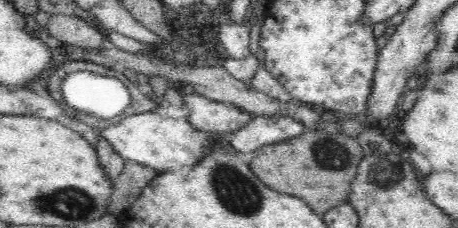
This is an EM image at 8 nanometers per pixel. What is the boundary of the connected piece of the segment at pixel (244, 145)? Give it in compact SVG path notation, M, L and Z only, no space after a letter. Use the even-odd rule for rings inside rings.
M257 116L256 121L235 131L235 139L230 144L236 152L250 156L266 145L297 137L303 131L304 127L291 118Z

